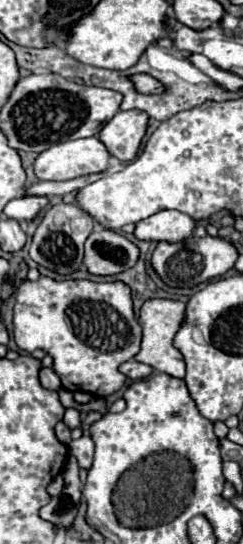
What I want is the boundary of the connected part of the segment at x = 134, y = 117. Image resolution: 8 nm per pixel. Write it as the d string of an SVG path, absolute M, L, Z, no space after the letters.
M119 111L99 133L109 153L123 163L137 157L141 141L147 133L149 115L145 111Z

